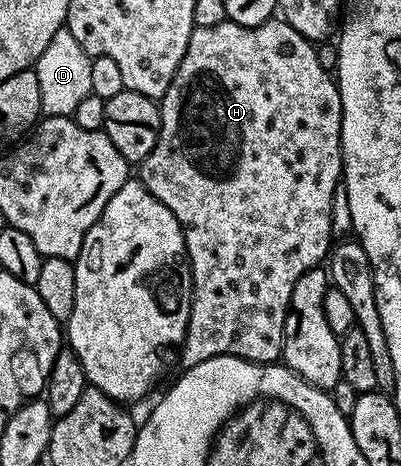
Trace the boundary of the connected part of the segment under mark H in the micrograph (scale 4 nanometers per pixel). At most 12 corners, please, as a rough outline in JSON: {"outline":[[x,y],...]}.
{"outline":[[282,18],[194,28],[143,185],[184,369],[273,364],[333,247],[339,85]]}

